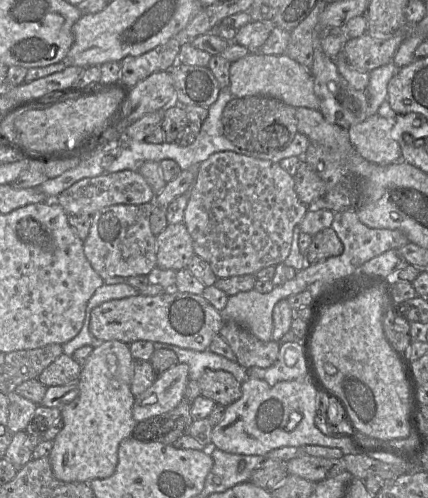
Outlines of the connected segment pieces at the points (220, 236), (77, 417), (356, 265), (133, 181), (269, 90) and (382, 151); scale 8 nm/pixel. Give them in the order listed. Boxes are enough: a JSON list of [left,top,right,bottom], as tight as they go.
[[183,151,307,278],[49,341,135,482],[295,210,409,285],[54,170,156,215],[229,52,320,110],[347,113,402,165]]

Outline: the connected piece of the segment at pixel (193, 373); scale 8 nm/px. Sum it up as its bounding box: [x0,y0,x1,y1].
[153,342,249,383]

